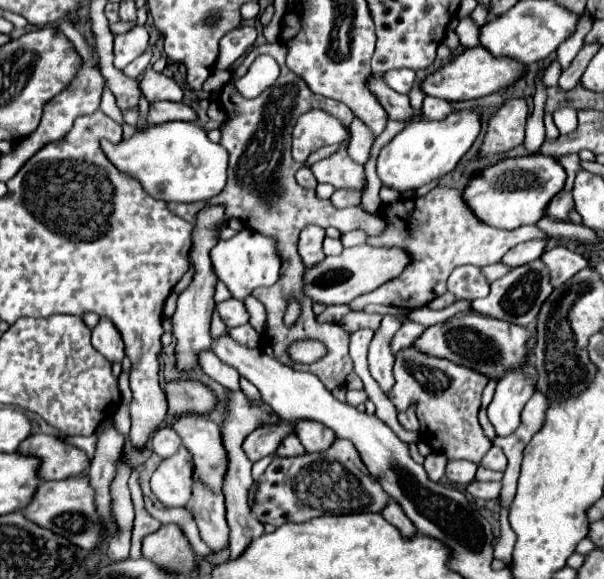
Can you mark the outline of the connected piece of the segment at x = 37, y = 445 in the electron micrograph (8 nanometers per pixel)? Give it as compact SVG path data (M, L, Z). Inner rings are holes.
M45 434L29 436L21 442L17 452L39 460L37 474L41 480L63 480L69 476L79 476L79 472L89 466L89 460L83 456L83 452L77 448L67 448L63 440Z

